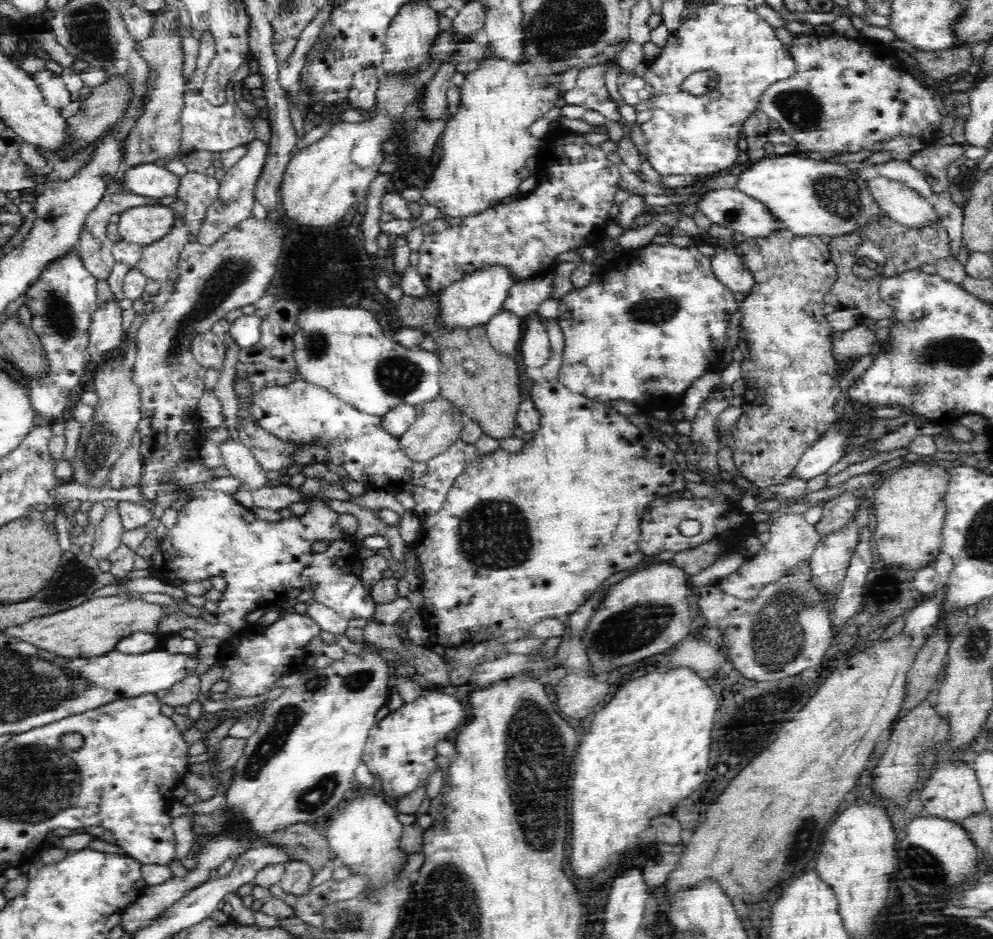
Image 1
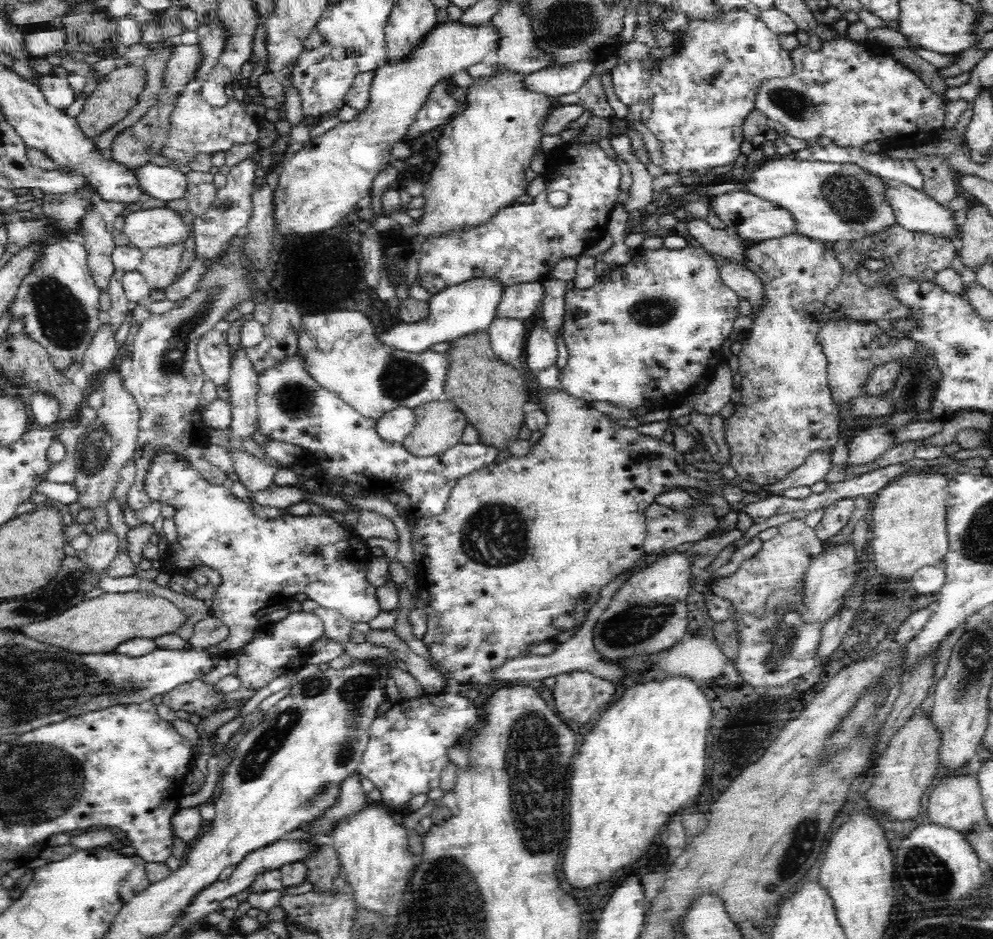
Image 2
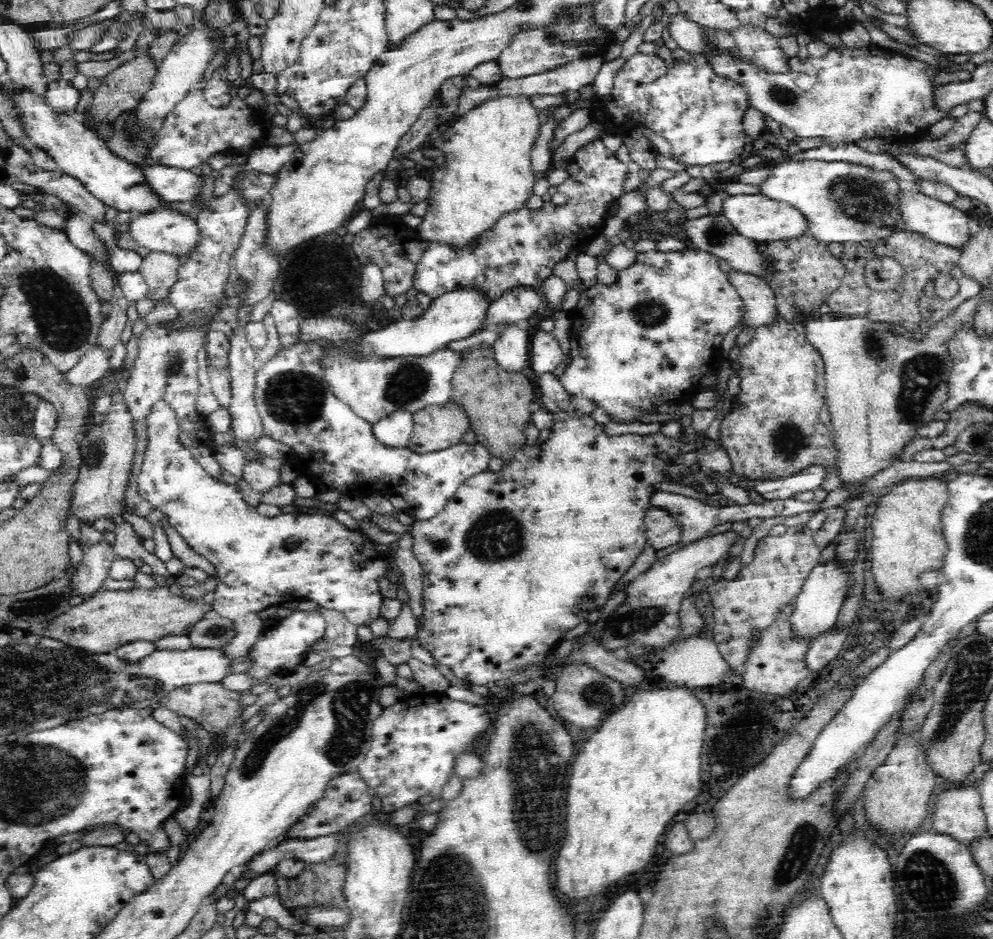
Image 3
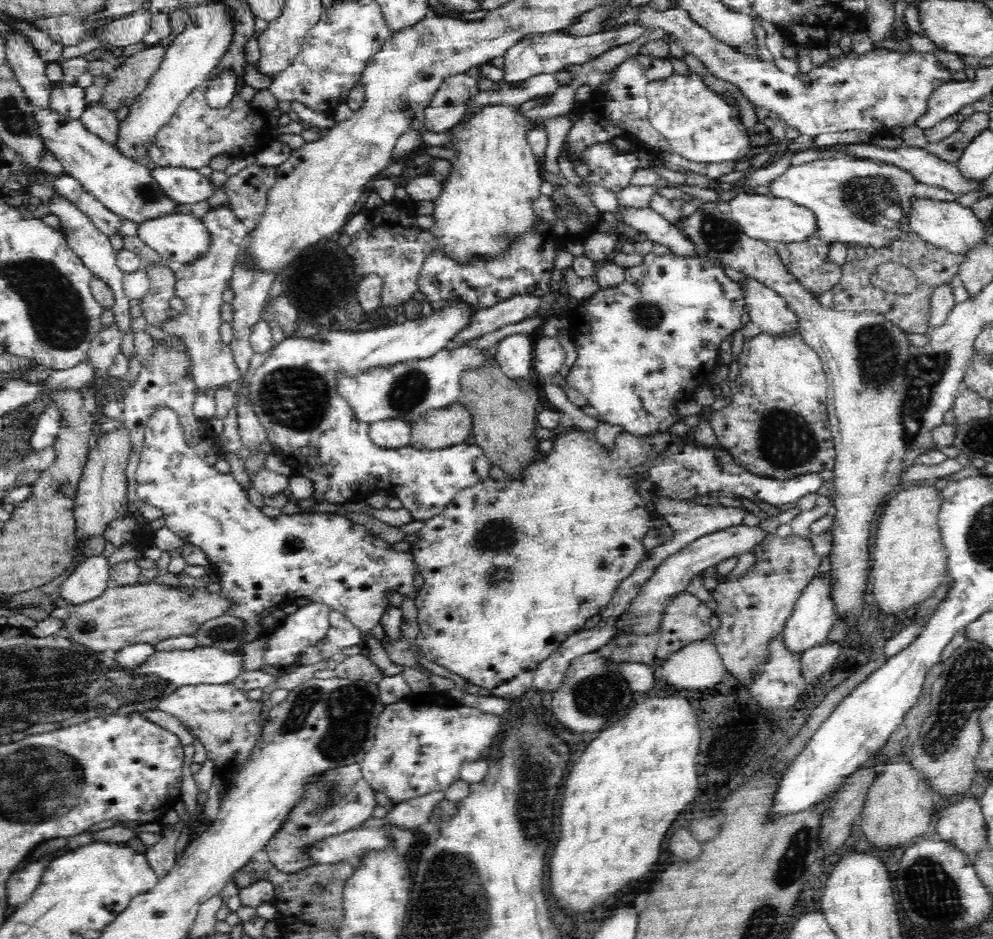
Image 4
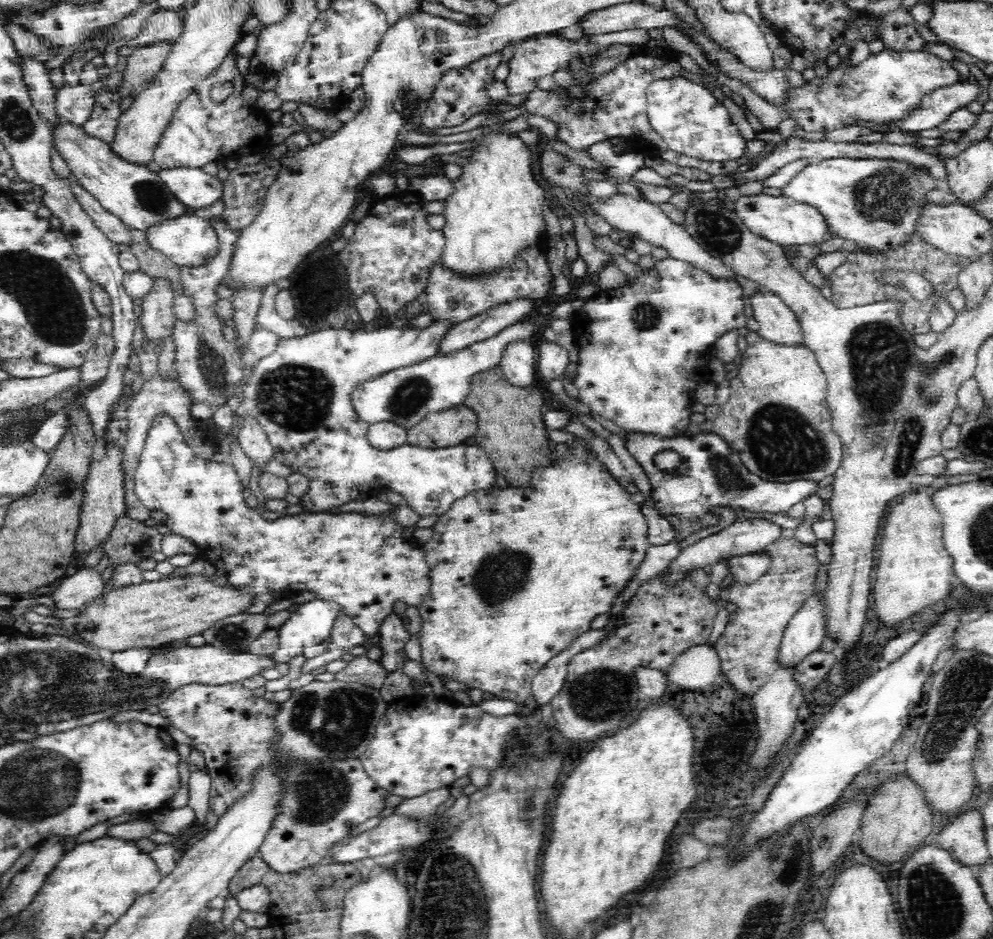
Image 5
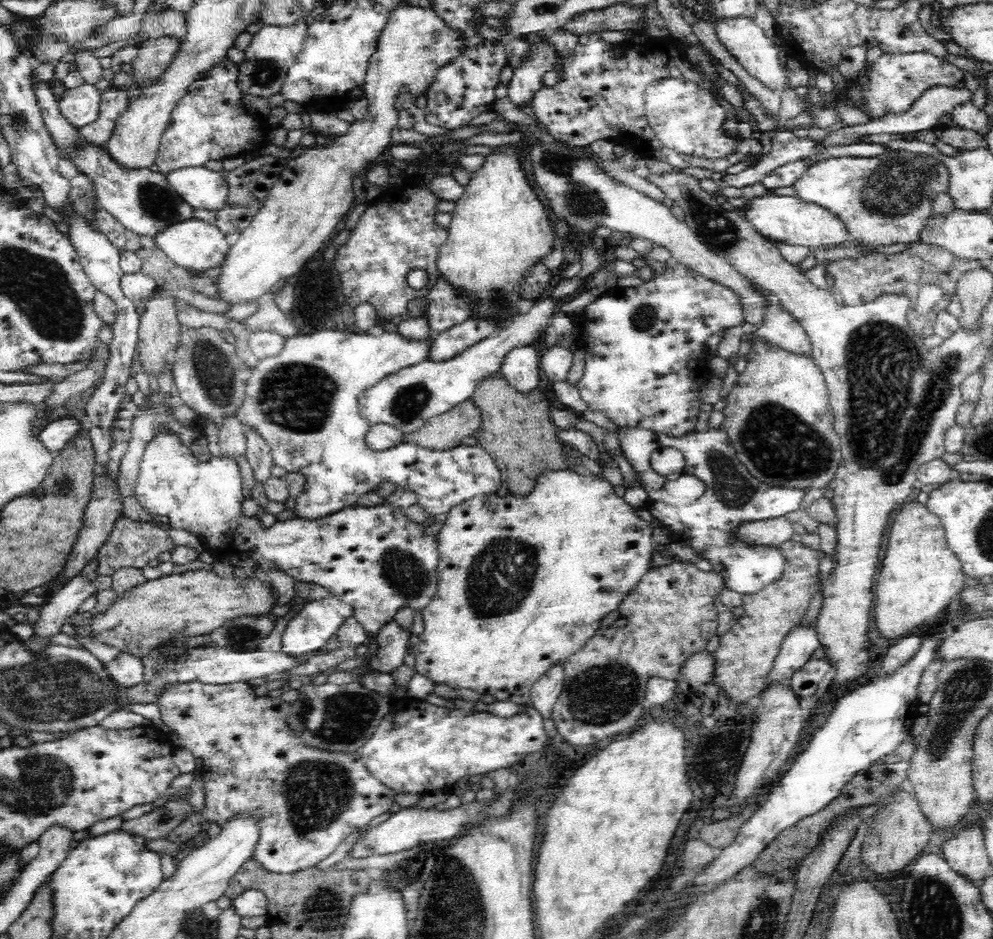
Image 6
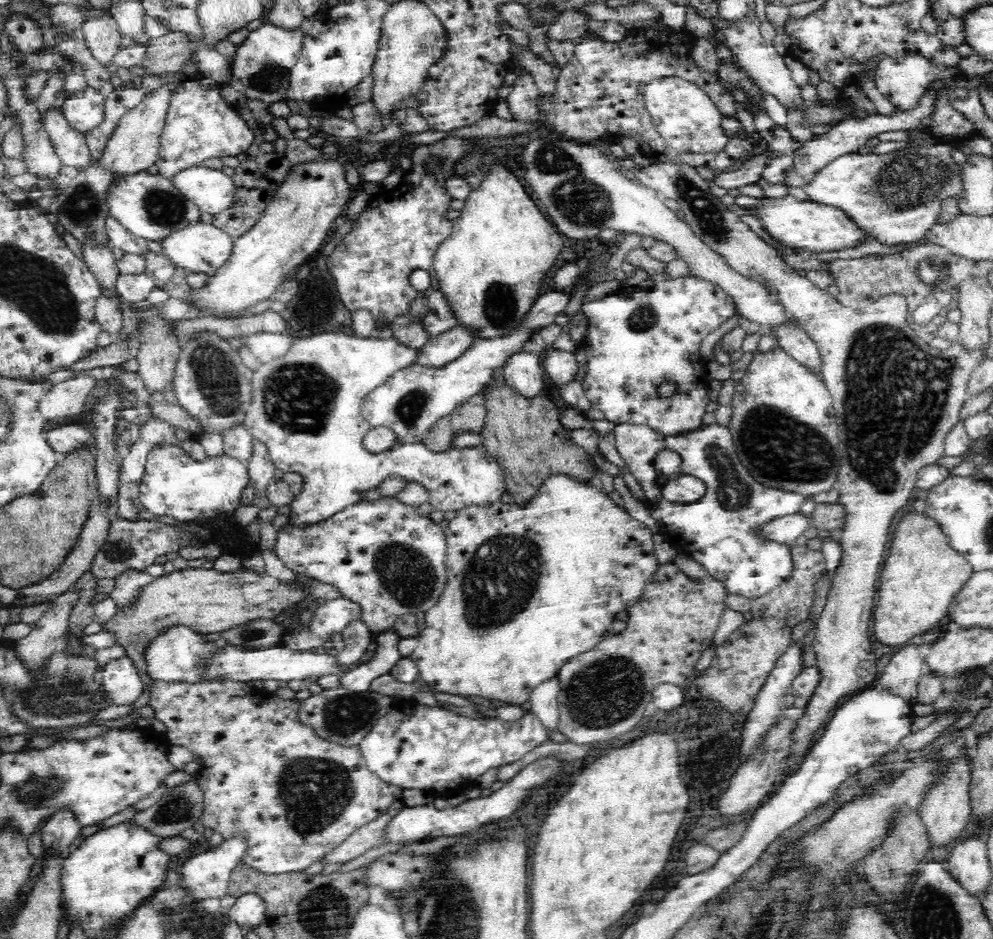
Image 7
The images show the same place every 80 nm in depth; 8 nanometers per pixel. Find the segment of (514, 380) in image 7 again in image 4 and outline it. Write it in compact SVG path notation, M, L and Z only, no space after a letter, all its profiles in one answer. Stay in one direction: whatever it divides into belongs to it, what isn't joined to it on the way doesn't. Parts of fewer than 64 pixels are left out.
M524 333L510 334L498 342L495 360L508 378L530 379L534 360L533 342Z

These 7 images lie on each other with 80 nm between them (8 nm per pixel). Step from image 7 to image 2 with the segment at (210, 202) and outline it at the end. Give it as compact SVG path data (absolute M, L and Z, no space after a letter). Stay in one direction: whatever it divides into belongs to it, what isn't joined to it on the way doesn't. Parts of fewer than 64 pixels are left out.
M148 163L134 170L136 182L142 192L162 203L184 199L189 181L187 174L172 166L154 166Z

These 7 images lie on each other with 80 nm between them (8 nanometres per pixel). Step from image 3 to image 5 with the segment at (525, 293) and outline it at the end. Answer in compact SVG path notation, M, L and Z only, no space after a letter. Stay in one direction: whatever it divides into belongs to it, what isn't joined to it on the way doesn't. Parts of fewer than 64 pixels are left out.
M518 298L508 303L501 303L465 322L454 325L442 338L439 354L462 350L470 344L496 336L501 330L512 326L514 322L530 316L536 311L535 304L536 302L530 298Z

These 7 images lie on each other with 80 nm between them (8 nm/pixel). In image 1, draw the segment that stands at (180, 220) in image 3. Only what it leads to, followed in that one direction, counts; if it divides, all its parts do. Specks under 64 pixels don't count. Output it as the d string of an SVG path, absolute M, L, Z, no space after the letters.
M168 203L138 206L120 214L119 235L124 241L144 248L162 239L174 224L175 212Z

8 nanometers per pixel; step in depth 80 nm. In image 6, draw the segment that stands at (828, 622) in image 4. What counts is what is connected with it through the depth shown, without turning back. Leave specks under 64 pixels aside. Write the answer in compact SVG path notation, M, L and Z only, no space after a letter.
M801 621L798 624L794 624L794 628L786 634L784 642L782 642L782 647L777 655L776 661L772 672L770 672L769 678L767 679L767 685L786 682L791 683L792 676L808 662L811 660L812 652L815 652L819 648L818 635L816 634L815 628L812 626L804 627L801 625Z

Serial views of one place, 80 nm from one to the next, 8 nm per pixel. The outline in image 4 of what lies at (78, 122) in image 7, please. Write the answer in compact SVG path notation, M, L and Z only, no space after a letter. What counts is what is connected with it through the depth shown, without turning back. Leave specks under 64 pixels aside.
M64 81L54 83L50 90L50 108L61 114L62 117L81 120L83 112L89 107L84 97L84 88L76 85L69 84Z

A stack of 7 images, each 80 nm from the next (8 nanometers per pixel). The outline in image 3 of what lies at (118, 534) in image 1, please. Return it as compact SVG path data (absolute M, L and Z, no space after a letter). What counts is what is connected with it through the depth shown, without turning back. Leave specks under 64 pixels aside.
M106 541L82 547L83 559L72 576L72 587L78 595L86 598L102 588L102 580L109 577L109 568L114 560L114 549Z

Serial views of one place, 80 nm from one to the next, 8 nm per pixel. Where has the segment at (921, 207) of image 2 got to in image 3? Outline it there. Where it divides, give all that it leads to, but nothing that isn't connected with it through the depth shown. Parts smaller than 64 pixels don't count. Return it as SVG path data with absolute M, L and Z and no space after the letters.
M907 190L899 192L896 199L898 199L898 210L906 231L920 234L927 240L950 246L960 252L971 238L971 233L975 229L974 220L967 212L954 208L952 204L944 204L934 198L926 197L922 192L916 194Z

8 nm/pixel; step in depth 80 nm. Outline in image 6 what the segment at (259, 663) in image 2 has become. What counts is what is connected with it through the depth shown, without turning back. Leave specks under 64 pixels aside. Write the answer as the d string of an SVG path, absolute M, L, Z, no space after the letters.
M326 597L316 601L309 601L303 605L295 617L289 620L282 633L281 650L292 657L300 657L308 652L317 652L328 644L328 640L338 632L342 622L350 617L350 605L338 600L338 598Z

